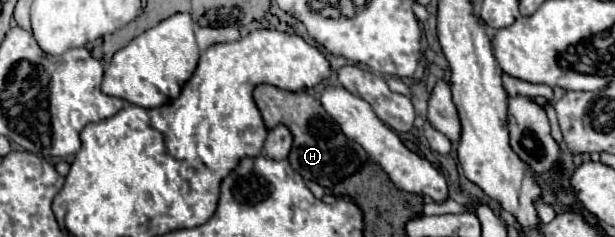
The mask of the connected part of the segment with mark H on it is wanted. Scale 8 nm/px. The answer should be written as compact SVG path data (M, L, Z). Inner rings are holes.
M260 84L254 88L254 102L260 108L268 130L276 124L284 124L292 132L294 144L288 162L302 178L314 180L324 188L334 188L338 182L358 172L370 160L366 150L346 138L334 118L326 114L320 100L310 96L308 92L286 92L270 84Z

